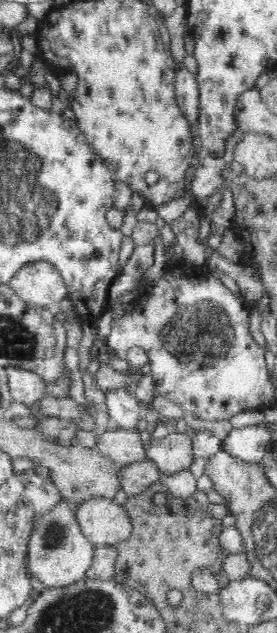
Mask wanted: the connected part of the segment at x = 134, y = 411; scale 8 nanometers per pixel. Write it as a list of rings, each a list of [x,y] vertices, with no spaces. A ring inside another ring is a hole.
[[[113,387],[105,391],[105,405],[114,426],[129,430],[135,429],[144,412],[138,402],[129,388]]]

